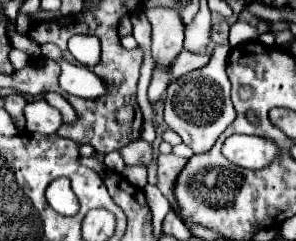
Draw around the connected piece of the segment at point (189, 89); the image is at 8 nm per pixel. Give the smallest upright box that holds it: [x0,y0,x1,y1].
[165,46,235,154]

